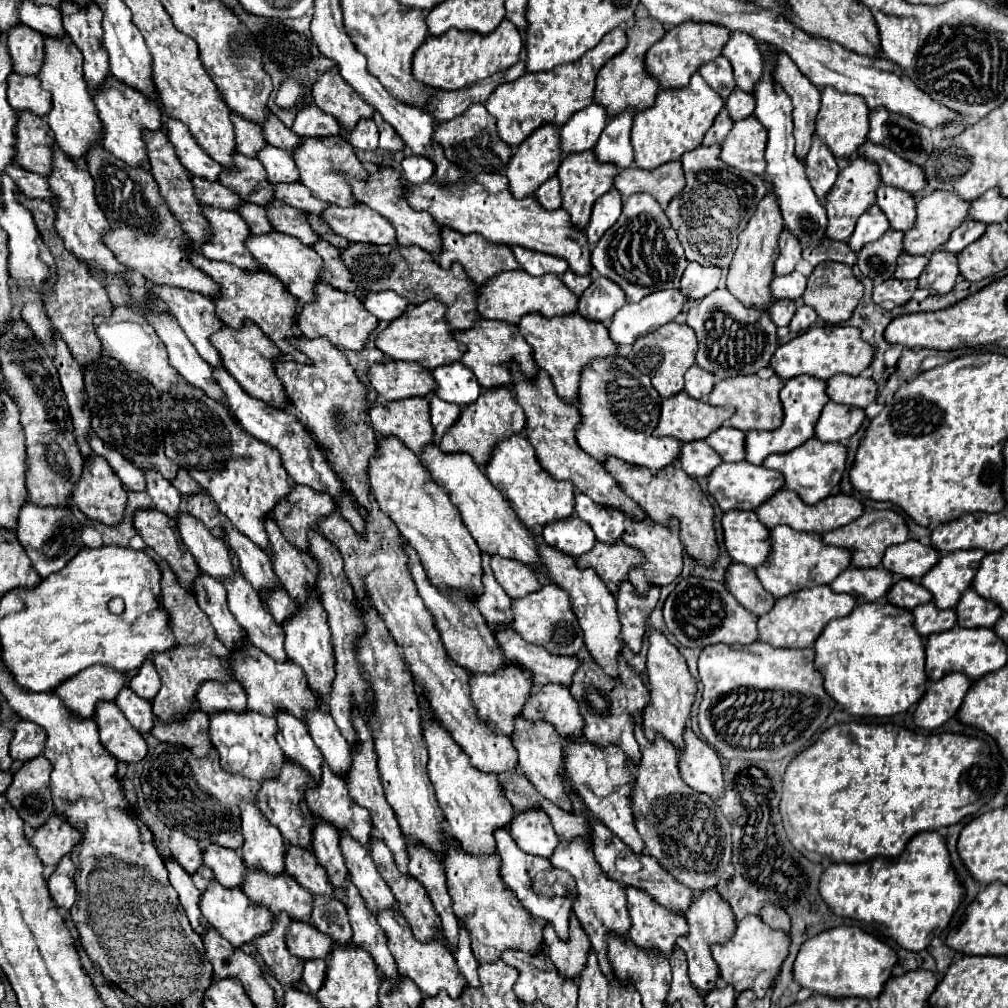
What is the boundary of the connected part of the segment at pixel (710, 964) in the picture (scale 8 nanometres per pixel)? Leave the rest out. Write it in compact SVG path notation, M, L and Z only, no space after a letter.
M713 888L713 890L705 890L705 892L693 896L693 904L689 904L689 910L685 912L685 918L689 922L689 934L677 938L677 946L681 946L685 950L691 984L699 992L707 992L709 988L715 986L715 982L719 978L719 968L717 968L717 964L715 964L715 960L711 956L709 946L715 944L715 942L727 942L733 936L733 932L735 932L735 916L731 912L729 902L723 900L721 894Z

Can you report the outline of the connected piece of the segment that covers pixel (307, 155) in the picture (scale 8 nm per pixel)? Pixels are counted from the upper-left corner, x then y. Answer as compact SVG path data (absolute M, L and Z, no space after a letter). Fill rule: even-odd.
M329 136L329 138L299 138L297 150L291 152L297 170L299 170L299 182L303 186L307 186L311 190L313 196L317 196L323 202L329 204L337 204L337 206L353 206L357 204L357 200L351 194L351 186L349 182L355 178L365 180L367 178L367 170L361 166L361 162L357 160L353 146L341 138L341 136ZM337 172L347 174L349 178L341 178Z

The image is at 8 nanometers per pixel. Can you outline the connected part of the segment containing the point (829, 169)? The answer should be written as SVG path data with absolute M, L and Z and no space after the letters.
M813 138L805 164L807 164L807 176L813 186L813 192L817 194L819 200L823 200L837 180L837 174L839 174L837 160L821 140Z

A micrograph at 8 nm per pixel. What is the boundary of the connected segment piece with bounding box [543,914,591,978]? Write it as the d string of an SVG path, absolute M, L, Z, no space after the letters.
M571 914L571 918L569 918L569 940L561 940L555 934L553 926L549 926L549 924L543 926L543 938L545 938L547 954L549 954L551 962L557 966L557 970L565 978L577 978L585 966L587 952L591 948L589 938L585 936L585 932L581 928L581 922L577 922L577 916Z

